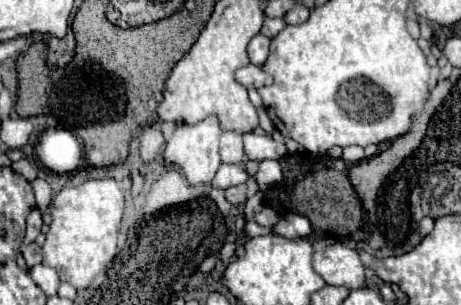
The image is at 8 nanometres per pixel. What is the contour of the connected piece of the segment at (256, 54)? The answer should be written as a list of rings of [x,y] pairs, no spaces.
[[[264,35],[252,37],[252,41],[248,43],[248,57],[250,57],[252,65],[262,65],[266,61],[268,45],[270,45],[268,37],[264,37]]]

